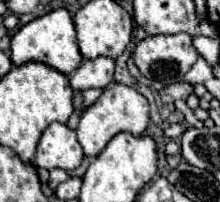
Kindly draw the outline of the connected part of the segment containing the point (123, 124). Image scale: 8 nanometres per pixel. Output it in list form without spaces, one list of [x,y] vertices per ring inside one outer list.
[[[112,84],[112,88],[106,88],[102,92],[102,96],[94,102],[94,106],[90,106],[84,112],[84,116],[82,116],[82,120],[80,120],[78,128],[76,128],[78,142],[84,148],[84,154],[94,158],[120,132],[130,132],[132,136],[142,136],[148,122],[150,122],[150,118],[148,118],[148,100],[130,86]]]

